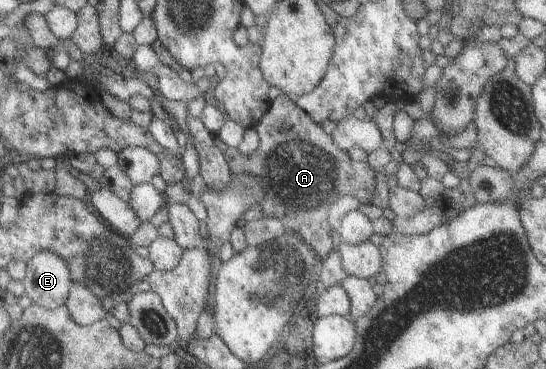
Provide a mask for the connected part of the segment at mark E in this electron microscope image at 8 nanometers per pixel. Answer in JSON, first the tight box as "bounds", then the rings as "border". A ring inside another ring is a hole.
{"bounds":[24,249,70,309],"border":[[[50,249],[40,250],[25,262],[24,292],[32,305],[53,309],[64,305],[70,288],[70,275],[63,258],[52,254]]]}

